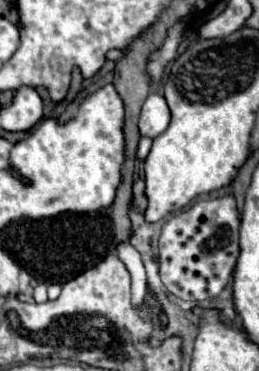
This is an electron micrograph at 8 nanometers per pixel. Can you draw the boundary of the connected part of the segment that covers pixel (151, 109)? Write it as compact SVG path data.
M151 91L141 107L141 117L139 117L141 135L155 139L167 129L169 121L171 121L171 113L165 97L159 95L157 91Z

